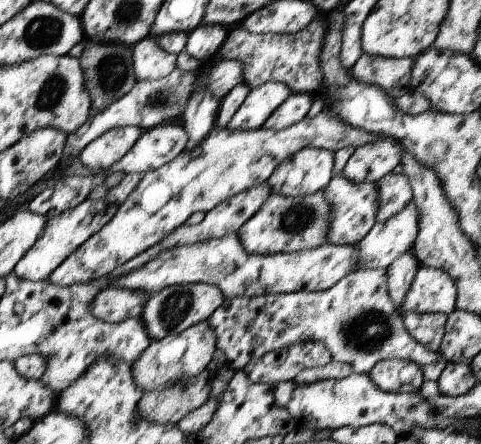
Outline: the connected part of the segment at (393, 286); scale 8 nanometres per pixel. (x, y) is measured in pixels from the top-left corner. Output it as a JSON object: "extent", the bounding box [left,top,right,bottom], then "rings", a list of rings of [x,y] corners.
{"extent":[386,251,420,312],"rings":[[[408,251],[398,259],[394,259],[386,269],[388,294],[392,297],[394,305],[396,305],[396,311],[402,312],[402,301],[404,301],[406,293],[410,291],[412,279],[414,279],[419,267],[420,264],[417,258],[412,251]]]}

